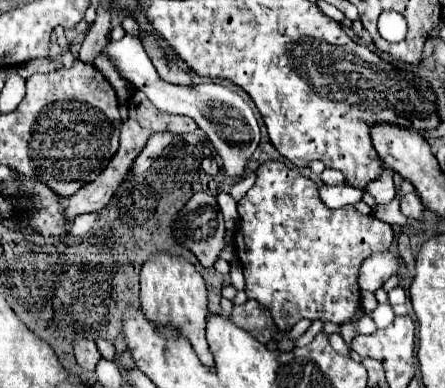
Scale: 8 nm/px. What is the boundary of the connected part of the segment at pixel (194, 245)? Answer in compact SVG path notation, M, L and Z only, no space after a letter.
M201 191L201 193L195 193L185 205L183 209L177 213L173 225L173 235L175 239L185 247L189 249L203 267L213 267L215 259L219 257L219 251L227 245L225 243L225 225L223 225L223 213L217 205L217 199L215 195L207 193L207 191Z

